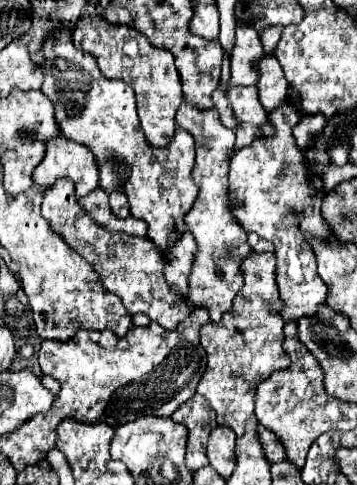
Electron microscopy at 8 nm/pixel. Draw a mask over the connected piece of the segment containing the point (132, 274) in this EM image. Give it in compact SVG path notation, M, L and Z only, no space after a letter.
M59 179L55 185L47 187L41 201L41 215L49 221L51 229L65 239L65 243L75 249L79 255L95 267L95 271L101 277L101 283L107 285L105 289L119 295L123 299L123 305L131 315L145 313L151 317L151 321L159 323L163 329L177 327L179 321L183 321L191 309L179 301L179 297L167 289L167 283L163 283L163 253L155 243L151 243L149 237L133 237L133 235L111 235L109 231L103 231L95 225L93 219L85 215L85 211L79 207L75 199L75 187L71 187L69 179Z

